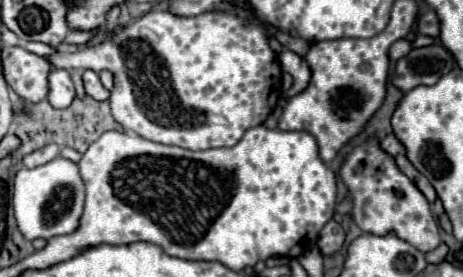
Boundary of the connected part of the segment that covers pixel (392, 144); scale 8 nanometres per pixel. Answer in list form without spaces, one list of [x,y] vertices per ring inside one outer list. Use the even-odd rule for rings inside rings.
[[[391,132],[391,134],[387,134],[387,136],[383,138],[381,146],[383,146],[383,150],[387,150],[391,156],[395,156],[395,154],[403,152],[403,144],[399,142],[399,138],[397,138],[393,132]]]

